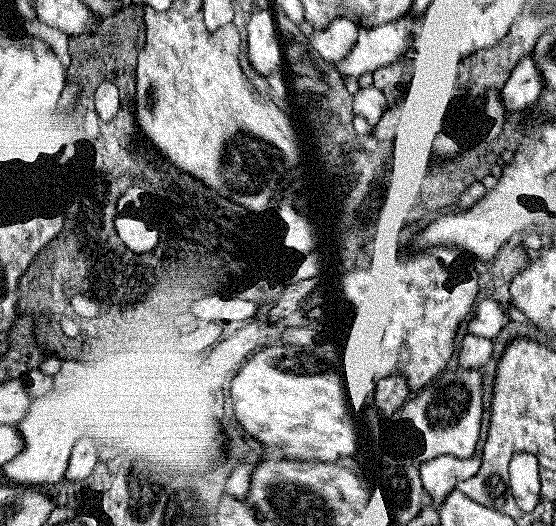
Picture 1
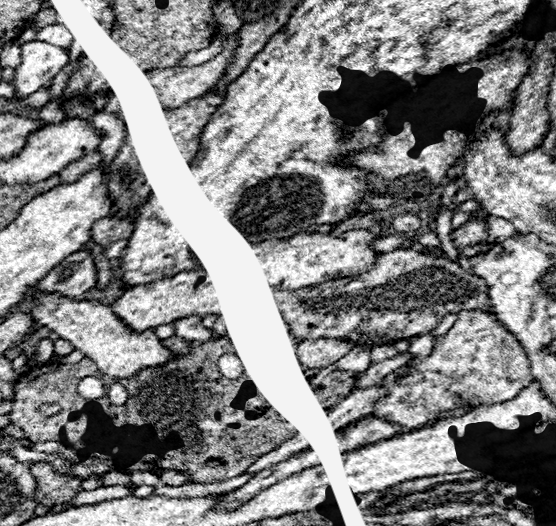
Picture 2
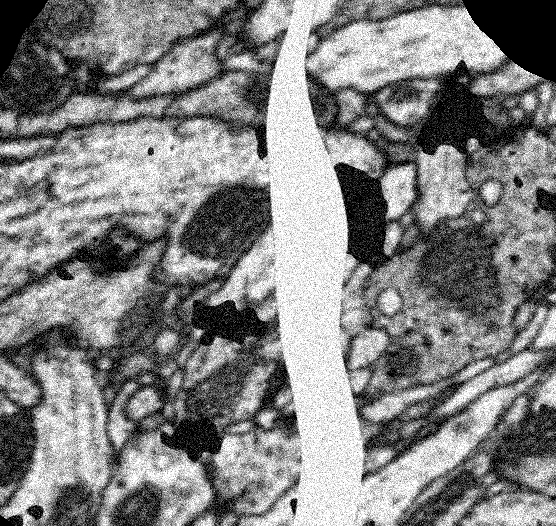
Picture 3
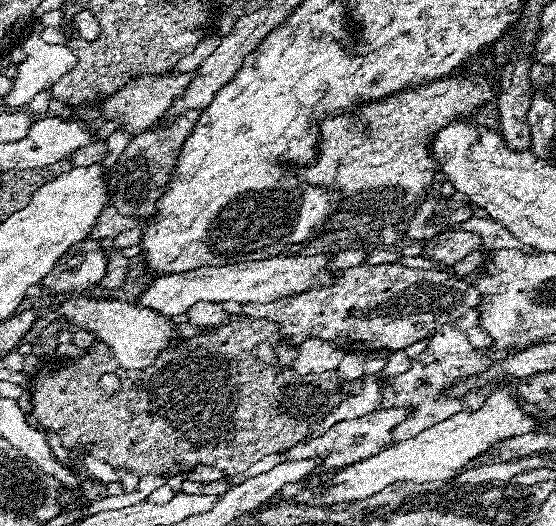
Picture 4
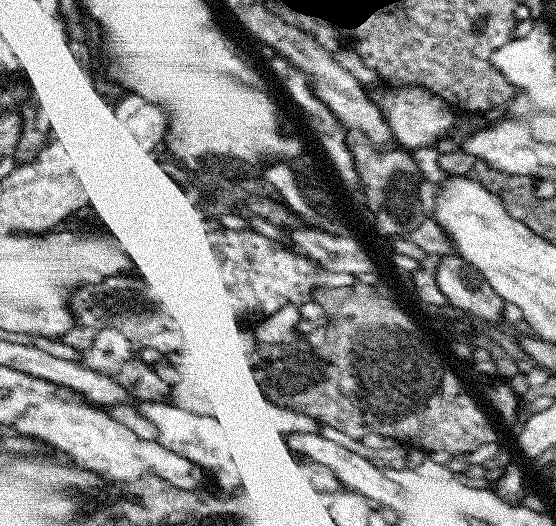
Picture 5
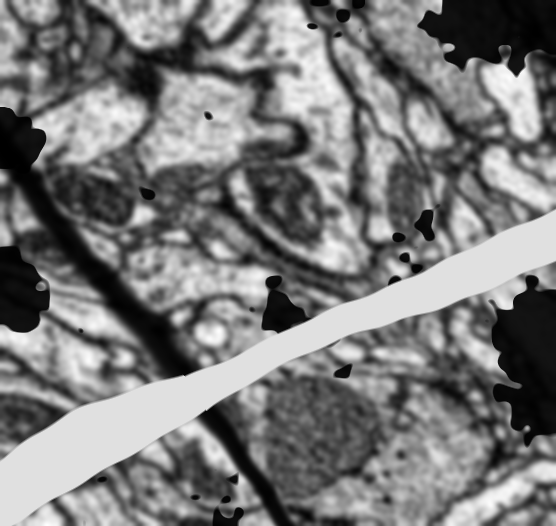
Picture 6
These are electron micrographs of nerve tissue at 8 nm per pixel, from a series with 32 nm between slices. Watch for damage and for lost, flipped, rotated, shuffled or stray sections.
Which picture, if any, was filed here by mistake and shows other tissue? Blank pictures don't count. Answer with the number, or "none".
1

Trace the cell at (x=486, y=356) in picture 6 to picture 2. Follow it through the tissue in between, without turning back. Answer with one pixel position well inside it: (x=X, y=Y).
(x=74, y=276)

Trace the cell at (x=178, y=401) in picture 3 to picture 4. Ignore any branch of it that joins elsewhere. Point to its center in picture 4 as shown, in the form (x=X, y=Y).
(x=388, y=306)

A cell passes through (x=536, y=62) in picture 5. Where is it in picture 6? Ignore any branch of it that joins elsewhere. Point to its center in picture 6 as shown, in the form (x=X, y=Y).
(x=512, y=84)

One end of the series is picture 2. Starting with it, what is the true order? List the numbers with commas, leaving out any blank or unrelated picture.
2, 3, 4, 5, 6

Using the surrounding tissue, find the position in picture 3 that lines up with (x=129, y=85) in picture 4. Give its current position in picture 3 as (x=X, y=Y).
(x=188, y=41)

